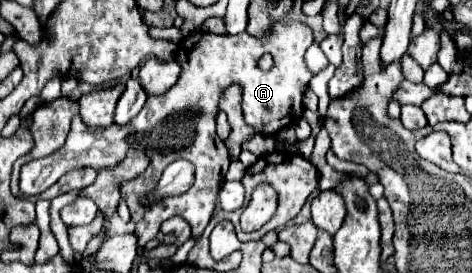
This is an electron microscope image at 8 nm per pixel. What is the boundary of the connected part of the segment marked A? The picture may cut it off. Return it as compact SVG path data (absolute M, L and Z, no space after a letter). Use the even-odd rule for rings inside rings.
M295 20L275 22L271 26L271 36L267 38L253 38L247 32L241 32L237 36L193 32L185 36L179 42L175 54L175 60L181 66L181 76L177 84L169 92L165 92L165 96L149 96L143 110L125 128L117 128L113 124L109 128L85 128L81 118L75 116L69 138L59 152L41 160L31 160L21 168L21 192L25 196L39 194L53 186L63 174L79 168L111 170L127 156L129 150L141 150L149 156L147 170L135 180L121 182L121 200L125 200L131 210L141 248L145 248L147 242L155 240L161 224L171 216L181 216L183 220L187 220L193 240L198 241L215 212L217 192L229 168L229 160L225 160L225 144L221 138L217 138L215 132L221 92L231 84L239 84L243 88L241 106L245 122L261 134L267 126L269 134L293 126L295 118L303 116L301 100L311 80L311 72L305 64L305 52L311 44L311 28ZM265 52L273 56L273 68L269 72L257 68L257 58ZM177 158L187 158L193 162L193 166L197 166L193 186L183 196L165 198L159 204L141 208L141 204L137 204L137 196L145 196L149 192L149 180L159 180L165 164L171 164Z

